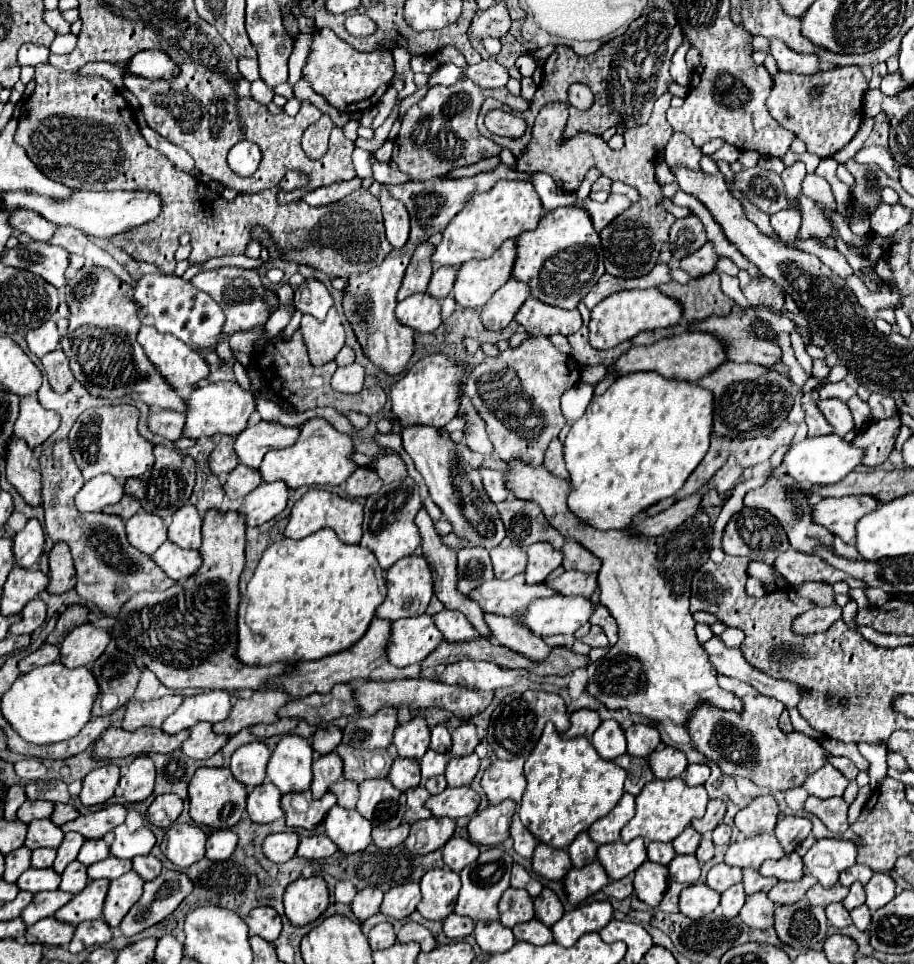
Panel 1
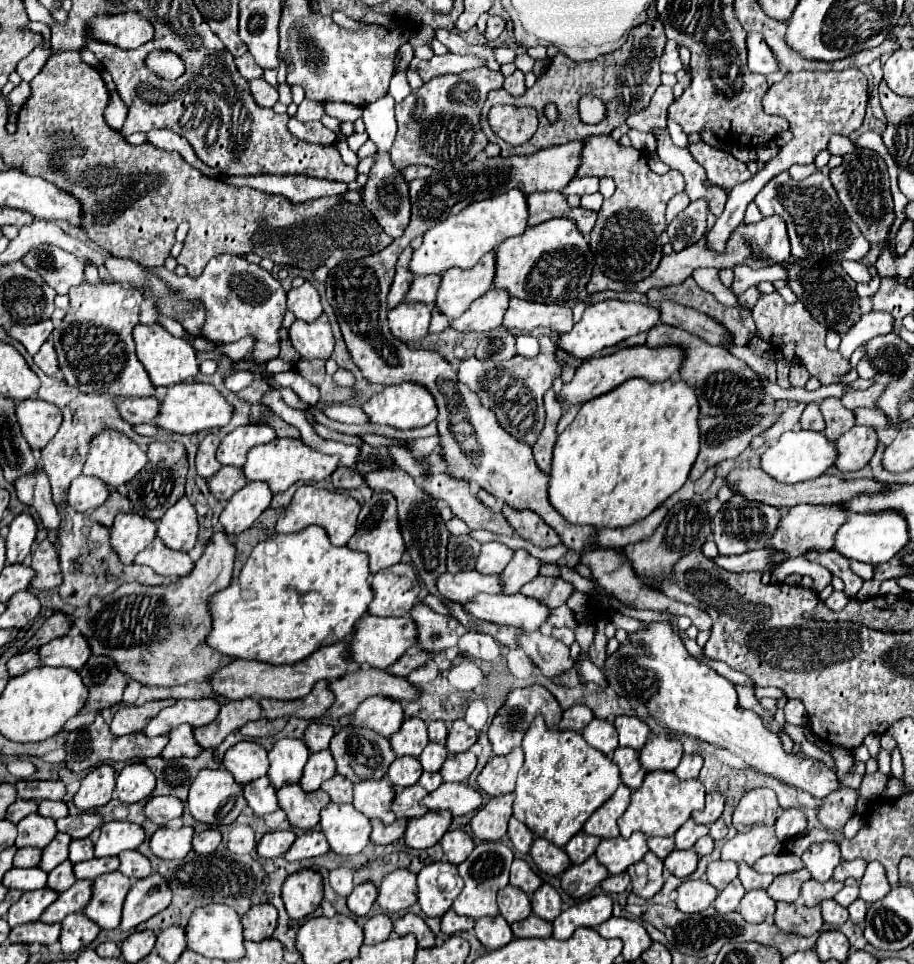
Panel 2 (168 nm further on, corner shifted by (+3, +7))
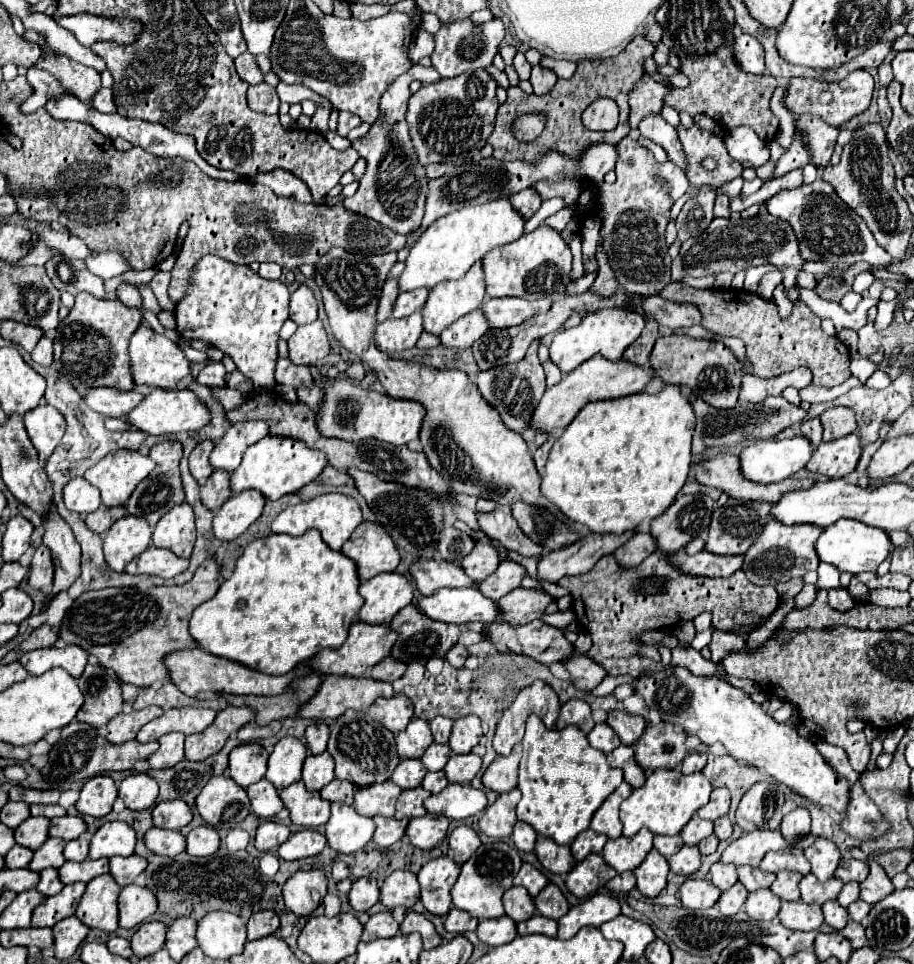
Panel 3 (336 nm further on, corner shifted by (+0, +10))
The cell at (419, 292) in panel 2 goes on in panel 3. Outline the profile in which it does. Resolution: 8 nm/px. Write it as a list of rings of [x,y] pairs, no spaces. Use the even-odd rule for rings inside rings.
[[[421,287],[421,289],[413,289],[409,293],[401,291],[393,309],[393,317],[407,317],[413,311],[421,311],[425,305],[425,299],[429,297],[429,289]]]

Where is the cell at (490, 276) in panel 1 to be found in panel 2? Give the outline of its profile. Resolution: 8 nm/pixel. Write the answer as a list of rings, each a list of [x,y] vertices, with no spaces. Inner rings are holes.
[[[488,252],[470,270],[458,270],[458,268],[446,270],[442,274],[434,302],[438,312],[450,320],[462,316],[476,298],[480,298],[492,288],[494,268],[496,268],[494,252]]]

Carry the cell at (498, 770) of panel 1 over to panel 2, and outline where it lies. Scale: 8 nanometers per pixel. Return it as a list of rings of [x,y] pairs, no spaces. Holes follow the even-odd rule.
[[[514,748],[506,756],[492,756],[478,776],[478,786],[490,796],[502,796],[514,792],[516,774],[524,762],[522,748]]]

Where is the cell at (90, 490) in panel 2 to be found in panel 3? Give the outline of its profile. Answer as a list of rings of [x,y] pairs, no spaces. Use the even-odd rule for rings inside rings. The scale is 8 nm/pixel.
[[[83,477],[71,479],[65,485],[63,501],[65,501],[65,507],[67,509],[77,511],[81,515],[87,515],[93,509],[99,509],[101,507],[101,497],[97,493],[97,487],[89,485],[89,481],[85,481]]]

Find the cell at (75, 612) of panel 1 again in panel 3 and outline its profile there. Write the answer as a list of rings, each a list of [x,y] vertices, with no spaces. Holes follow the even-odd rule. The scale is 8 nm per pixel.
[[[43,623],[17,649],[21,653],[27,653],[27,651],[33,651],[33,649],[39,649],[39,647],[51,647],[51,645],[55,645],[57,637],[59,637],[59,633],[49,623]]]

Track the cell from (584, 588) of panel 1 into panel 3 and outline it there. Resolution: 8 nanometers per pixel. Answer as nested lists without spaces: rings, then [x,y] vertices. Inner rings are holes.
[[[517,587],[509,595],[501,597],[499,605],[501,605],[501,609],[505,609],[505,613],[509,613],[509,617],[505,617],[505,621],[511,625],[519,625],[519,623],[529,623],[533,619],[541,619],[545,609],[553,601],[555,599],[543,589]]]

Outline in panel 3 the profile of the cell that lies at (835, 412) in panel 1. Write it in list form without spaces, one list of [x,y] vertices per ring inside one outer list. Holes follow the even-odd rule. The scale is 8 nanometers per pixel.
[[[831,407],[821,415],[823,423],[823,441],[833,441],[857,431],[857,419],[853,417],[851,409],[845,407]]]

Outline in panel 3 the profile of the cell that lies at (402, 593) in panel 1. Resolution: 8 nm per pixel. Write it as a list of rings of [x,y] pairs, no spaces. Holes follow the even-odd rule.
[[[395,571],[381,573],[361,583],[359,593],[365,599],[365,605],[359,611],[359,619],[373,625],[389,623],[405,605],[413,601],[413,591],[413,583]]]

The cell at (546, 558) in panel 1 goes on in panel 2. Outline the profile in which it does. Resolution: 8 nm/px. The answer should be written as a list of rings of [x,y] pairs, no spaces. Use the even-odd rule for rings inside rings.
[[[516,550],[508,566],[502,570],[502,592],[516,594],[526,582],[538,576],[538,568],[540,568],[540,560],[532,558],[524,550]]]

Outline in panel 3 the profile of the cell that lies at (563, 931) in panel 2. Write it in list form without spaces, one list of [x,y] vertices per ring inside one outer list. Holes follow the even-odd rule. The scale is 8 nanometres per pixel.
[[[595,893],[583,903],[571,907],[567,915],[559,919],[559,939],[571,939],[581,927],[593,925],[599,927],[605,921],[615,919],[621,913],[619,901],[611,893]]]

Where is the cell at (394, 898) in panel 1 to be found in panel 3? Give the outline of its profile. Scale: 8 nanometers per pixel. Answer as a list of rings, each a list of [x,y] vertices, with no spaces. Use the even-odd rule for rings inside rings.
[[[395,871],[381,885],[381,903],[387,909],[403,905],[411,909],[419,901],[419,881],[411,871]]]

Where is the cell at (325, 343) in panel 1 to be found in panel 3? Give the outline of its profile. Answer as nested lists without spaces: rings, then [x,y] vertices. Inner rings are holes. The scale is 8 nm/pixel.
[[[319,319],[309,325],[301,325],[289,339],[289,359],[295,365],[317,363],[325,359],[329,353],[331,353],[329,339]]]

